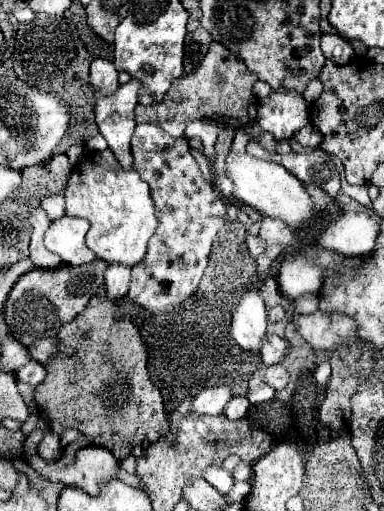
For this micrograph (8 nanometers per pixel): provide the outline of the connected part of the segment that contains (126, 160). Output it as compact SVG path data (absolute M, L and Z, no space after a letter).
M130 80L126 84L120 84L120 88L112 94L112 96L106 96L106 94L100 94L96 92L96 108L94 108L94 114L96 114L96 124L102 132L102 136L106 138L108 142L108 148L114 152L116 160L120 162L120 166L124 170L130 170L132 168L132 154L130 154L130 138L134 134L134 128L136 128L136 122L134 122L134 106L138 104L138 90L142 88L142 82L138 80Z

